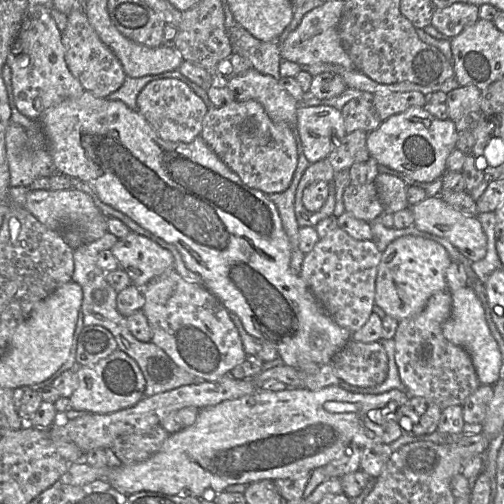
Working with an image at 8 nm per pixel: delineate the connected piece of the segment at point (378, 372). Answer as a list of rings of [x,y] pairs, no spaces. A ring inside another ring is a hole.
[[[351,339],[334,355],[330,364],[334,374],[341,381],[356,387],[378,386],[384,382],[388,374],[388,357],[380,341],[363,343]]]

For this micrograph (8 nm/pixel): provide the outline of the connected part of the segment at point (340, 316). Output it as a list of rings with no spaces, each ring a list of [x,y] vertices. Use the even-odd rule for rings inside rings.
[[[337,227],[305,255],[300,277],[322,308],[341,327],[351,333],[369,319],[375,305],[378,266],[382,257],[373,240],[357,240]]]

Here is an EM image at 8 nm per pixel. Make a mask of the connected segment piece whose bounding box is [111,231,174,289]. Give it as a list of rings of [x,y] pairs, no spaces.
[[[132,231],[118,239],[111,252],[132,284],[140,289],[174,269],[173,255],[167,249]]]

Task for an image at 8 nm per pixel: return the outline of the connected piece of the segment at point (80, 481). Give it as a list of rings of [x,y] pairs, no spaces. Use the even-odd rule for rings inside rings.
[[[332,385],[318,390],[309,390],[304,387],[285,388],[281,391],[266,391],[263,389],[257,389],[250,395],[245,395],[237,399],[225,400],[217,405],[205,407],[199,410],[196,421],[191,426],[178,432],[169,434],[162,448],[145,461],[132,465],[121,464],[118,467],[111,467],[107,465],[104,467],[96,468],[88,465],[83,455],[77,459],[76,463],[71,465],[65,474],[62,475],[60,481],[68,485],[79,486],[88,484],[95,480],[103,480],[110,484],[110,486],[115,490],[124,495],[132,495],[139,492],[157,492],[166,495],[189,493],[198,497],[202,501],[212,501],[215,495],[217,495],[215,493],[224,492],[225,488],[229,485],[250,484],[252,482],[261,480],[274,481],[276,479],[297,479],[306,475],[310,475],[314,469],[318,467],[324,467],[332,460],[343,456],[345,449],[349,445],[356,445],[359,448],[371,447],[376,444],[390,445],[404,434],[404,430],[401,428],[401,425],[399,425],[398,418],[396,417],[396,409],[407,403],[408,396],[397,389],[393,389],[377,395],[355,394],[344,390],[340,387],[340,385]]]

